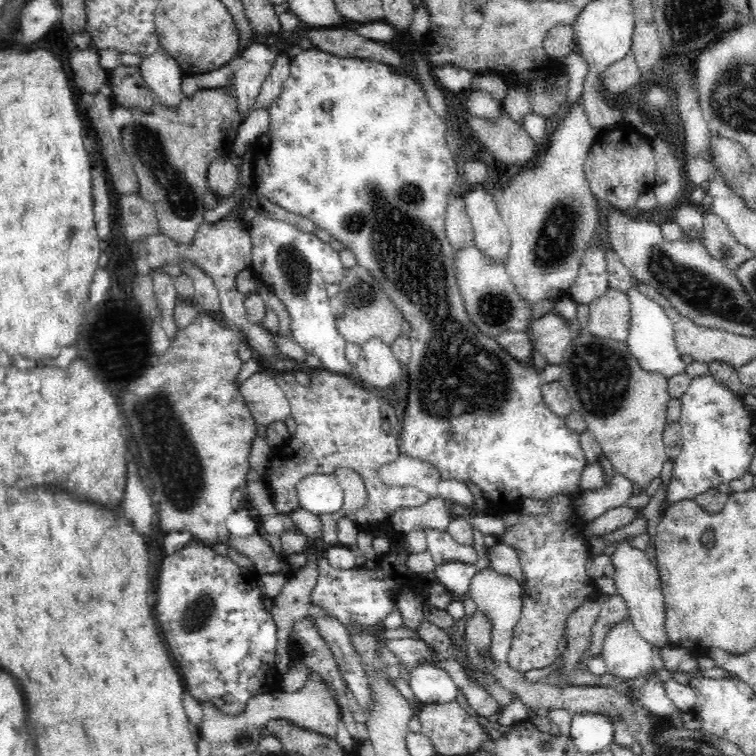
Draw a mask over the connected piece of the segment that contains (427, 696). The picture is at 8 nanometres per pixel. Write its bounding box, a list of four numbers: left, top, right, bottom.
[410,664,458,704]

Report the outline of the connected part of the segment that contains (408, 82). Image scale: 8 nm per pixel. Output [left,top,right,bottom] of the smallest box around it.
[250,48,588,518]

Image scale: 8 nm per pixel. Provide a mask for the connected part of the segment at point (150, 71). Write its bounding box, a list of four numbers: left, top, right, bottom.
[142,48,186,108]

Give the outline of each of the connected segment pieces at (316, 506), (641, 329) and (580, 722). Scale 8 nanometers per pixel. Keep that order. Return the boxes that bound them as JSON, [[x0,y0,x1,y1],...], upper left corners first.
[[296,474,344,516],[628,286,686,380],[570,714,616,754]]

